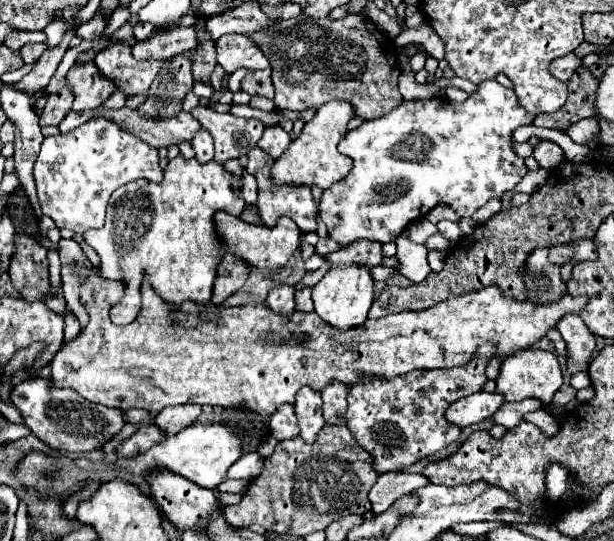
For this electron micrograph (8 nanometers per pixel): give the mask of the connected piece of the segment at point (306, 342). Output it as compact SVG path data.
M76 267L76 271L86 275L86 281L80 287L80 303L86 307L90 321L86 329L64 349L60 349L52 359L50 369L54 375L54 387L70 387L84 399L90 399L92 403L102 403L106 407L138 407L152 415L160 413L168 405L198 403L224 409L234 407L258 413L262 417L270 417L280 405L294 405L300 387L312 387L314 391L322 391L334 381L352 387L360 381L362 375L390 381L414 369L450 369L470 363L480 345L494 345L496 357L506 359L538 343L542 337L546 337L550 329L556 327L556 323L564 315L578 315L588 303L586 295L572 297L566 293L556 301L534 305L530 301L516 301L514 297L506 297L500 287L492 285L464 297L448 299L440 305L434 305L432 309L394 313L374 321L368 319L356 329L336 333L330 325L324 325L324 321L320 321L316 313L292 313L292 317L280 317L272 313L266 303L224 309L216 309L214 305L184 303L180 309L174 311L168 309L168 303L160 301L156 293L152 293L150 285L142 285L144 305L140 315L130 325L118 327L112 325L108 309L120 299L120 293L124 293L124 285L120 285L120 281L104 281L98 269L86 271L84 267Z

